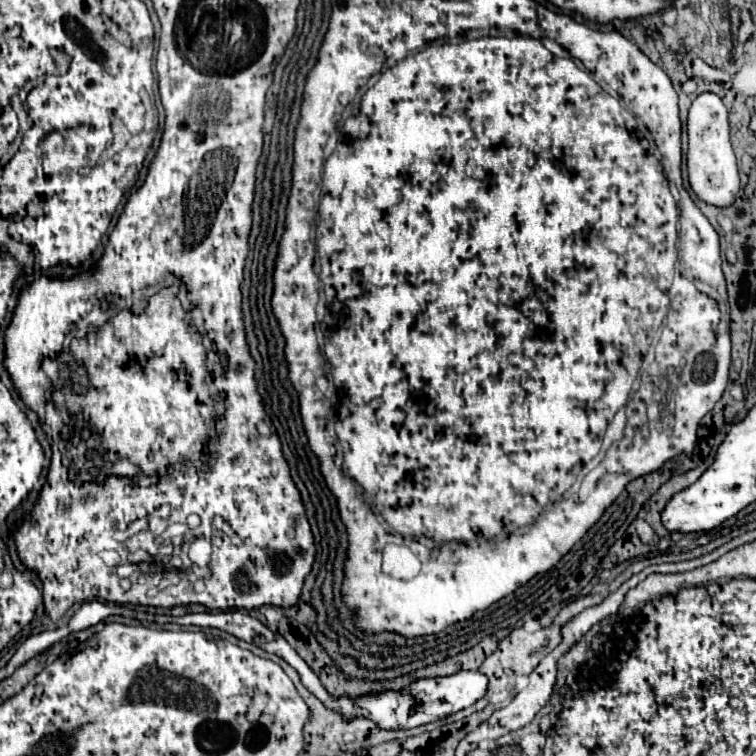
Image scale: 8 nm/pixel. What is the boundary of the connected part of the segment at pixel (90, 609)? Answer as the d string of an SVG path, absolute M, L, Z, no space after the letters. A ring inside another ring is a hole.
M85 602L69 621L69 628L73 632L80 631L89 626L99 624L107 616L121 614L123 608L117 604L103 604L103 602Z

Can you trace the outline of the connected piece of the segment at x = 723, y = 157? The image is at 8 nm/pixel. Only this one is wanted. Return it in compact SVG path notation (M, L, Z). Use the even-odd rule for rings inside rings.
M705 92L695 98L687 118L687 134L689 134L689 152L687 152L687 170L689 184L699 200L725 208L731 206L739 192L739 172L735 154L729 142L729 124L727 124L727 108L723 106L717 94Z

